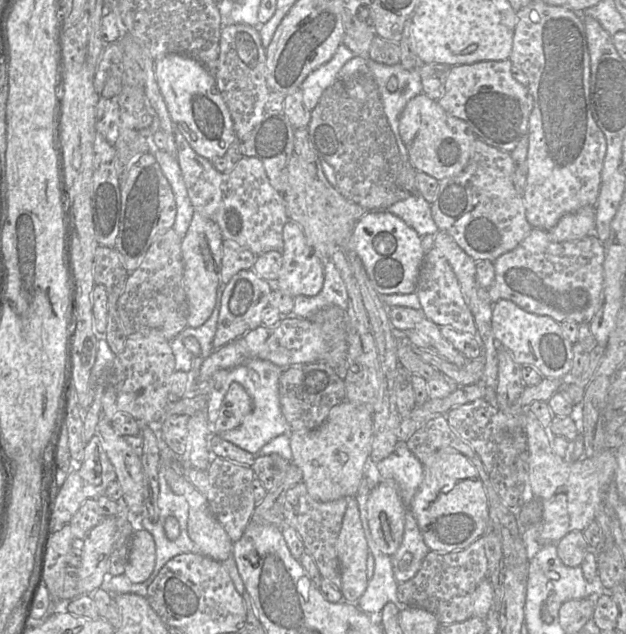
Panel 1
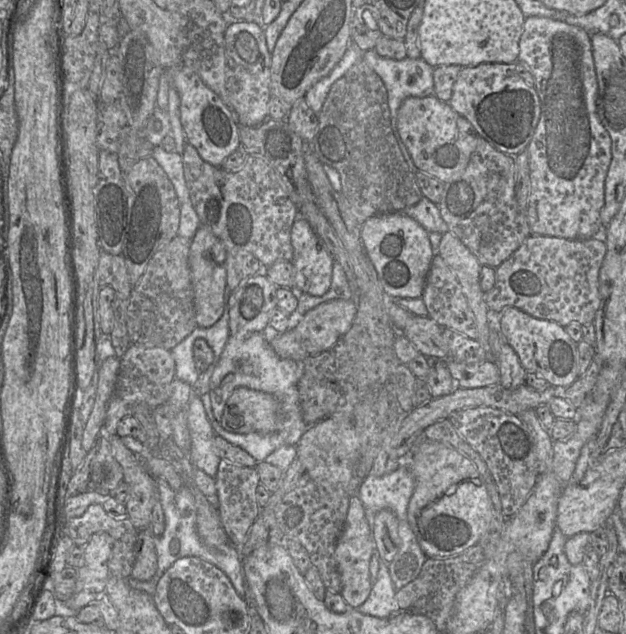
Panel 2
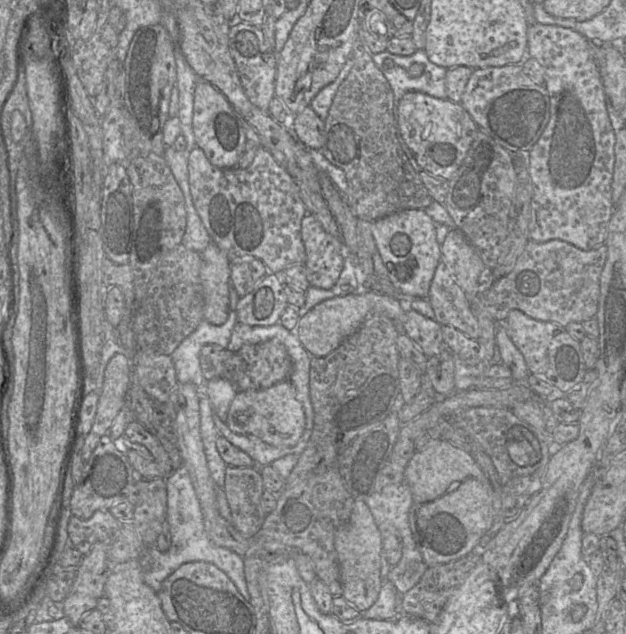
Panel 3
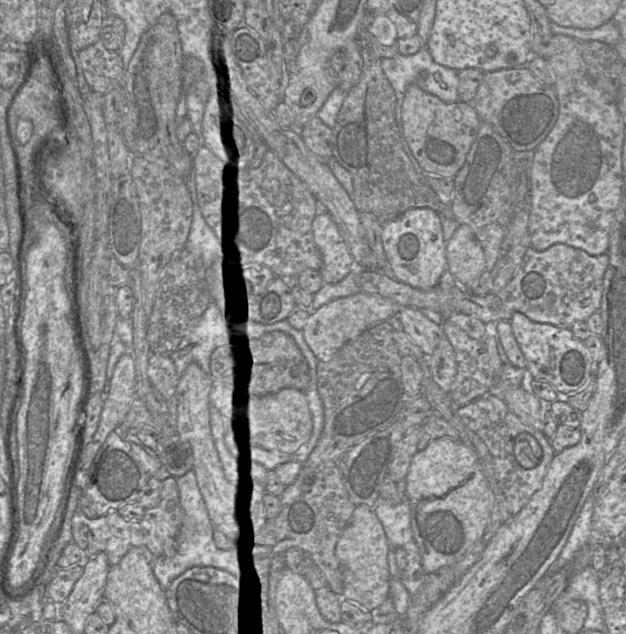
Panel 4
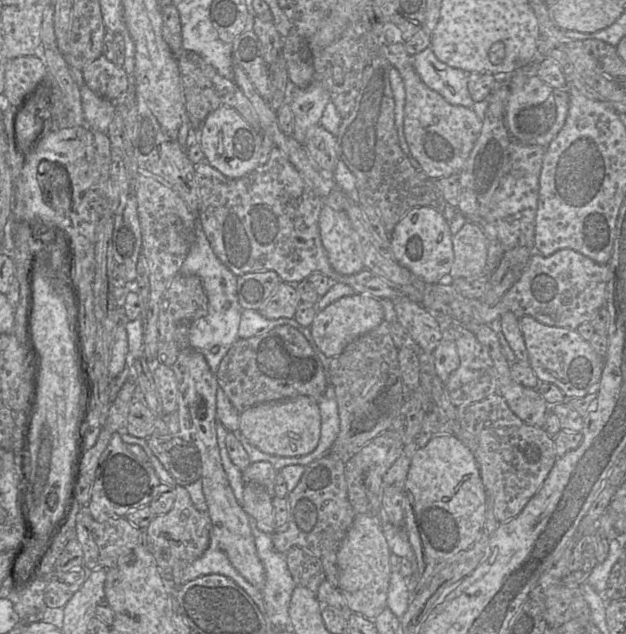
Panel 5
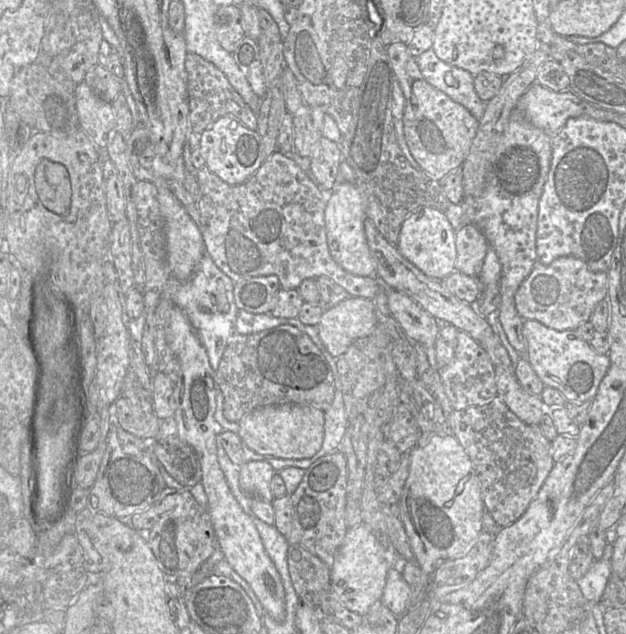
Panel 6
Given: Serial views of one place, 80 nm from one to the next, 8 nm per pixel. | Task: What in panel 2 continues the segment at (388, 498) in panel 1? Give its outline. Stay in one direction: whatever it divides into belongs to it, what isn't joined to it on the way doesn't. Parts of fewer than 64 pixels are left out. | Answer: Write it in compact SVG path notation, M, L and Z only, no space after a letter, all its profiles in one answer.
M383 509L375 514L373 534L380 558L390 563L400 547L398 520L392 511Z

